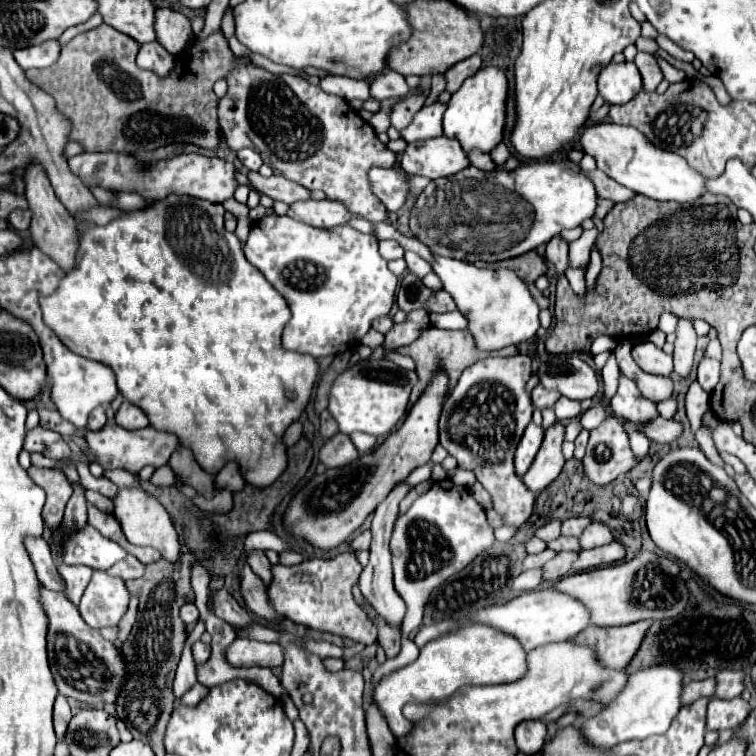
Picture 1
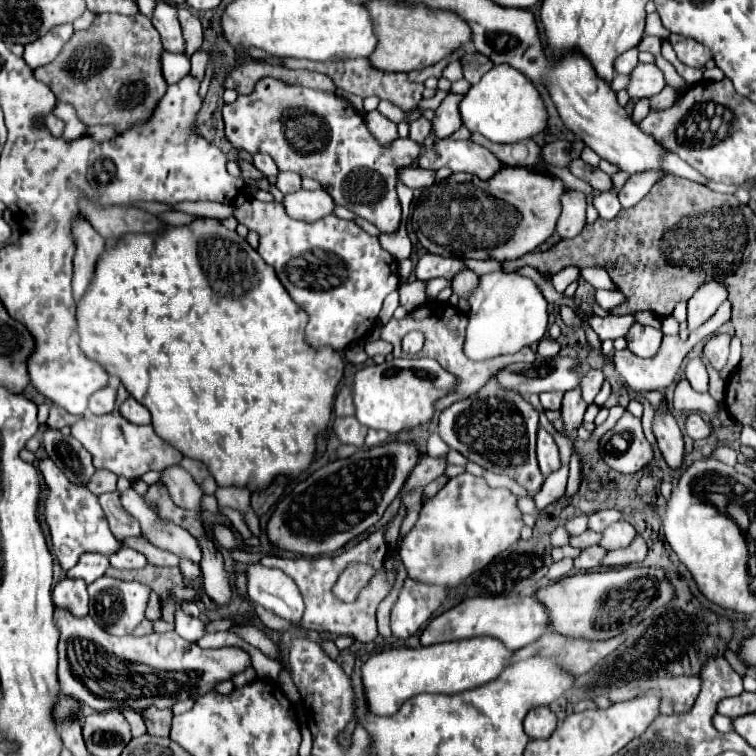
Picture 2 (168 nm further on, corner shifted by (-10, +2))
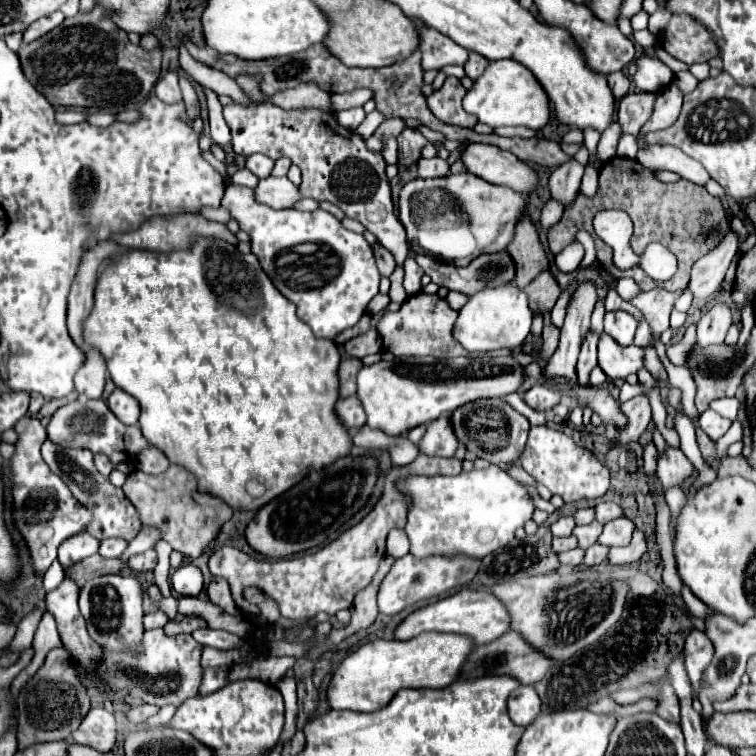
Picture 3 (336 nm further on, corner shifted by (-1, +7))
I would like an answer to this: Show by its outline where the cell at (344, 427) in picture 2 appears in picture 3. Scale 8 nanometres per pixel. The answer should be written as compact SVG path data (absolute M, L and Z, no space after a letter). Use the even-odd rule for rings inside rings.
M356 396L340 398L336 402L336 416L346 428L360 428L366 424L366 414Z

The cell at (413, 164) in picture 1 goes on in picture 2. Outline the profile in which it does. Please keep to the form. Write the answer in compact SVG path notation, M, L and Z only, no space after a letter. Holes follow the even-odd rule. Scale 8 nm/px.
M441 139L433 149L419 155L417 165L421 169L441 169L449 167L453 173L471 173L479 179L491 179L503 163L485 147L471 141L451 141Z

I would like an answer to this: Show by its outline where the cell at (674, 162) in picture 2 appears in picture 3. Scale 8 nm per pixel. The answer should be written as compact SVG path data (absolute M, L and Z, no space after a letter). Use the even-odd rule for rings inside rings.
M672 82L666 88L656 92L656 104L654 104L654 114L652 118L642 126L640 134L638 134L638 148L646 150L650 144L646 142L646 134L650 131L666 129L671 126L680 115L682 108L682 92L678 90L678 86Z

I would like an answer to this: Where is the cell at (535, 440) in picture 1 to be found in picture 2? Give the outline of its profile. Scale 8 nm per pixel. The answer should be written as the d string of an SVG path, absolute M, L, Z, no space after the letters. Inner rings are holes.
M539 429L539 435L537 435L537 459L544 478L561 467L559 447L555 445L553 437L545 429Z

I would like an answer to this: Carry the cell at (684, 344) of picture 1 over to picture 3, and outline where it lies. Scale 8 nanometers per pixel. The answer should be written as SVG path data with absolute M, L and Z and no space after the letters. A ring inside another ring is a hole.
M730 232L726 234L726 238L720 242L718 248L708 252L692 266L688 292L698 302L706 302L708 298L714 296L714 292L720 290L720 284L736 252L738 252L738 238L734 232Z

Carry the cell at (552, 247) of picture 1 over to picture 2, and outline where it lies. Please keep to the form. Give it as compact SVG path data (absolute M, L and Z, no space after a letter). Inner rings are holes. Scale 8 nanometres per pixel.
M567 189L561 199L561 215L557 221L557 235L561 239L571 239L579 235L585 225L585 193Z

